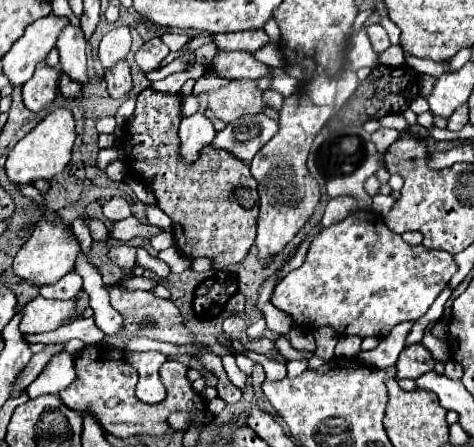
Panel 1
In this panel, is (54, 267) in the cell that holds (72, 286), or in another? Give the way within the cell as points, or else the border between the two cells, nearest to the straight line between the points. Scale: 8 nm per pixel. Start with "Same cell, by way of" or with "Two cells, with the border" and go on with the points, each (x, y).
Two cells, with the border (40, 288), (56, 283), (57, 281), (59, 281), (59, 279), (62, 279), (65, 275), (67, 275), (67, 273), (70, 273), (72, 270), (74, 270)

